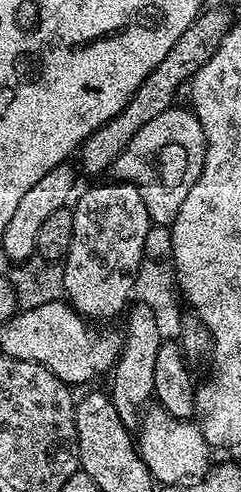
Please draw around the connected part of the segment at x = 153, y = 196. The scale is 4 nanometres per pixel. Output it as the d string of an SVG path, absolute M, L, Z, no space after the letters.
M172 106L147 121L147 125L131 137L127 149L113 162L111 175L114 180L140 187L150 220L154 224L169 225L179 213L187 193L191 193L191 185L195 185L204 160L203 125L188 106Z

